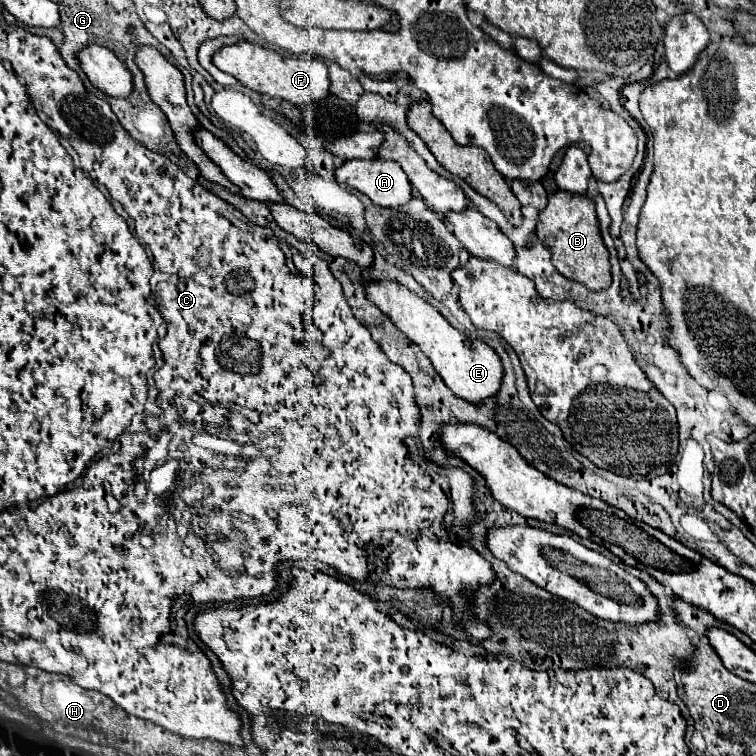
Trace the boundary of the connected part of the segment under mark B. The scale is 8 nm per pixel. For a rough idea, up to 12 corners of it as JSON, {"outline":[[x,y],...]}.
{"outline":[[554,192],[536,234],[562,276],[610,286],[588,196]]}

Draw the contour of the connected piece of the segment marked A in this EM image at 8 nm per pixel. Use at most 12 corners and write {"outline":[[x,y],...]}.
{"outline":[[346,160],[336,182],[376,206],[412,198],[406,172],[388,160]]}

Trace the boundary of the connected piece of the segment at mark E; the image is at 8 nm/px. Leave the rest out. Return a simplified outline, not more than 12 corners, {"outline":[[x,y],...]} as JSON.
{"outline":[[392,280],[364,294],[468,402],[500,388],[502,364]]}

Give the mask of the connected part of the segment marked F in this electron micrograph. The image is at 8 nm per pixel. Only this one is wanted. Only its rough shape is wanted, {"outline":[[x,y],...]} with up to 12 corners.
{"outline":[[250,42],[224,46],[214,64],[260,94],[322,100],[328,68]]}

